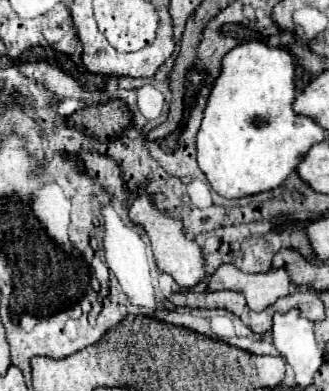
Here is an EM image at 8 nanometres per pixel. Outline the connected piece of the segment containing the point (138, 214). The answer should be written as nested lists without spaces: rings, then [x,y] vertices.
[[[141,194],[141,196],[133,202],[133,206],[131,206],[131,210],[129,210],[129,218],[131,218],[135,224],[143,226],[145,232],[149,234],[151,246],[153,246],[153,254],[155,254],[155,262],[157,262],[157,266],[159,266],[161,272],[171,274],[171,276],[175,278],[175,282],[177,282],[179,286],[183,286],[183,288],[191,288],[191,286],[195,286],[197,282],[201,282],[201,280],[205,278],[207,268],[205,268],[203,250],[201,250],[201,246],[199,246],[195,240],[191,240],[191,238],[185,236],[183,220],[181,220],[181,218],[169,216],[167,212],[159,210],[159,208],[153,204],[151,196],[147,196],[147,194]]]

